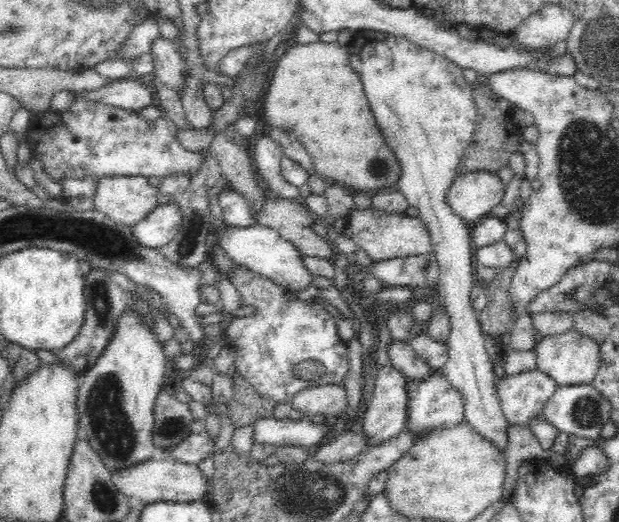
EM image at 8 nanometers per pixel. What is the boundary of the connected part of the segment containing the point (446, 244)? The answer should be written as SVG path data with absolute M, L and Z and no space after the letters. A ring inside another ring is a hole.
M374 29L354 32L352 39L346 45L346 53L352 65L356 61L362 63L354 67L363 67L363 69L354 69L354 71L360 75L364 95L370 101L370 107L376 117L376 125L386 145L390 147L390 151L394 153L394 157L400 164L400 177L396 181L397 189L406 197L410 206L418 207L419 217L427 223L433 252L439 262L440 275L437 288L440 292L440 308L448 315L451 326L449 339L446 341L448 359L440 372L462 395L466 423L496 447L500 447L504 453L509 427L506 425L506 418L502 414L496 386L494 386L496 375L492 368L492 357L484 350L481 324L471 303L471 292L477 282L471 265L474 248L470 241L471 225L454 214L444 199L446 191L458 175L456 168L464 151L473 140L474 129L477 128L477 109L472 97L474 85L464 79L462 69L442 55L404 38L374 31Z

